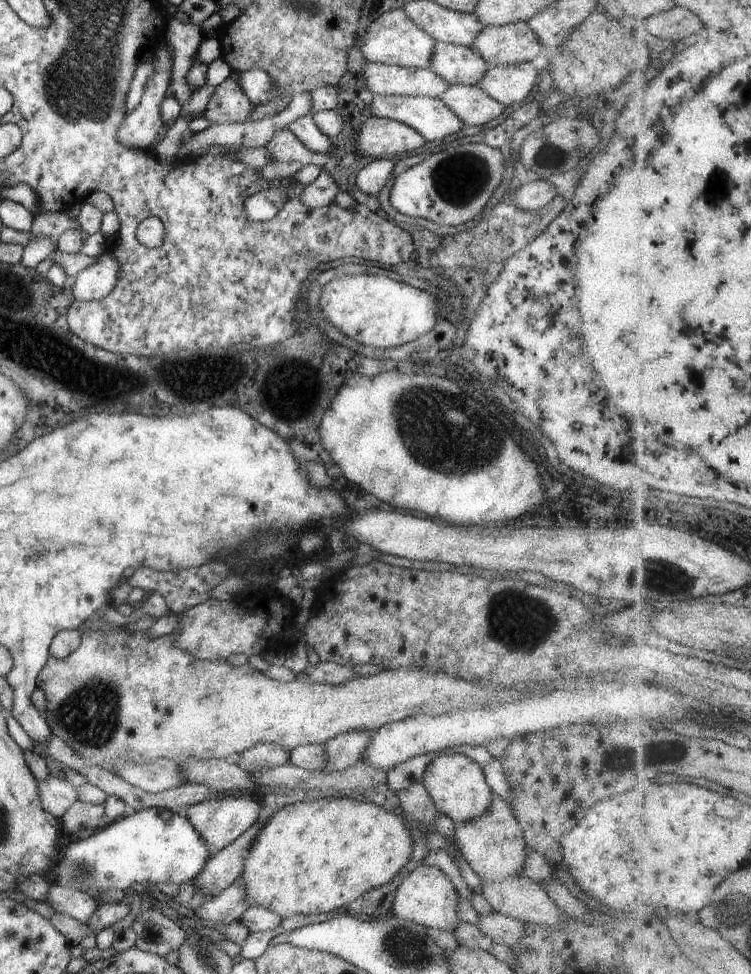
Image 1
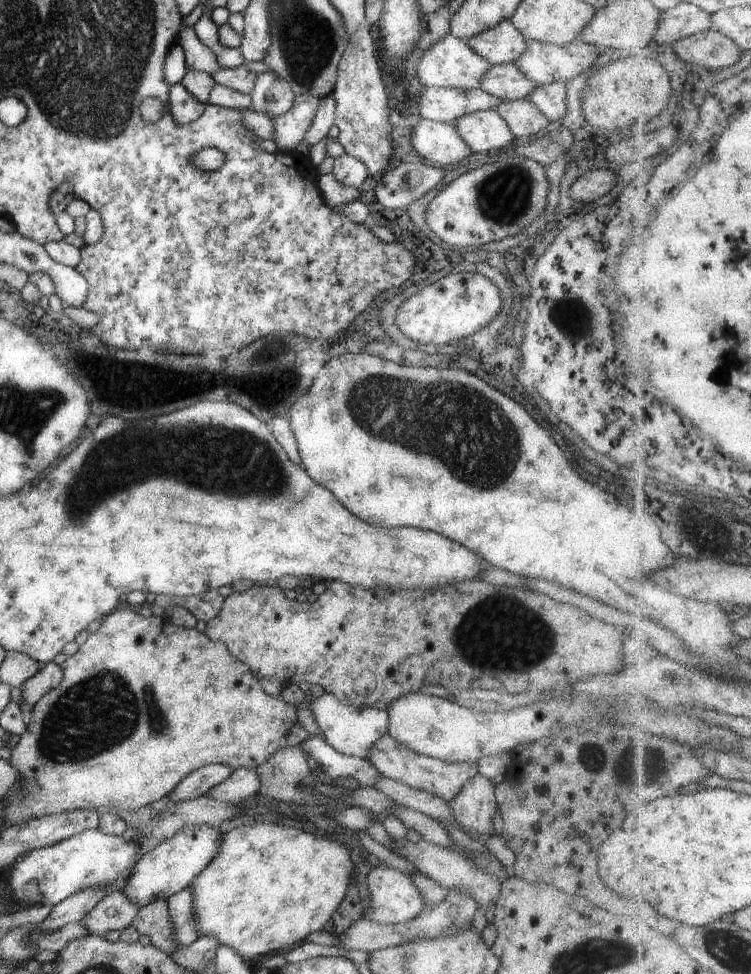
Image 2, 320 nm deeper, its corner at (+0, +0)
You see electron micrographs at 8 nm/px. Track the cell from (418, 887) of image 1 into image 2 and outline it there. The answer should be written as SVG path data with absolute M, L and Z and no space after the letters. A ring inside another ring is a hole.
M375 866L367 874L369 909L362 918L394 925L419 915L423 901L409 874L387 866Z

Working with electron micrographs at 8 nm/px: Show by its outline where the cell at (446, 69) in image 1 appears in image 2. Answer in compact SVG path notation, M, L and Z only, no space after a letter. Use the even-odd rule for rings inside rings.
M514 63L489 66L481 74L477 86L481 91L502 101L523 99L531 92L531 88L537 88L536 83L522 76Z

